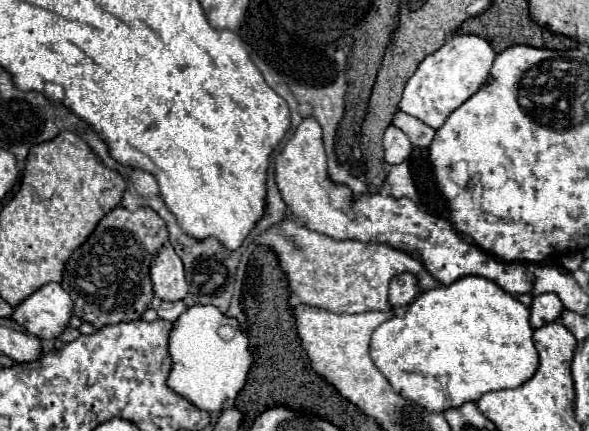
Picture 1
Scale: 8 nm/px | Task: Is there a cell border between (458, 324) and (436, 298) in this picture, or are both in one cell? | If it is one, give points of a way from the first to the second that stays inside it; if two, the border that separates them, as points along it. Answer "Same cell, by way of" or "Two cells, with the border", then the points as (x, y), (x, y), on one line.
Same cell, by way of (449, 327), (455, 304)

